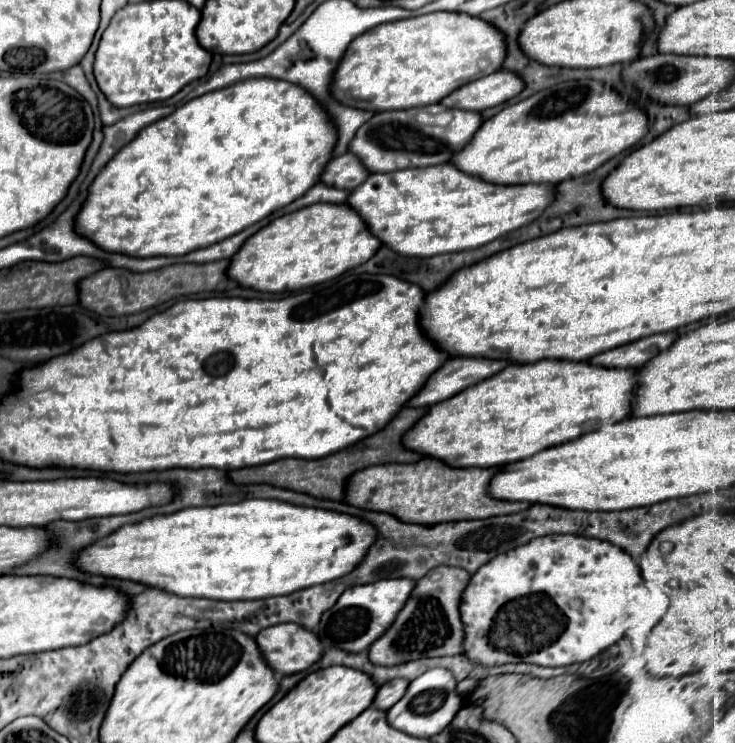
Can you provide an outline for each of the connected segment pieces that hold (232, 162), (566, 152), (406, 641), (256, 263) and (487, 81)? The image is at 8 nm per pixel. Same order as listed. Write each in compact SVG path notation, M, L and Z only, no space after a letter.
M251 78L251 80L237 82L233 86L227 86L227 88L215 90L215 92L207 92L207 94L183 104L171 116L161 118L161 120L153 122L151 126L145 126L133 140L133 144L123 146L113 156L113 160L107 162L107 166L95 176L95 180L89 186L87 200L81 204L81 210L75 218L75 230L77 230L77 234L85 236L87 240L91 240L95 246L103 248L105 252L115 252L115 254L125 254L125 256L135 256L135 258L189 254L189 250L199 250L199 248L211 246L215 242L221 242L221 240L241 232L243 228L251 226L253 222L259 222L261 218L269 216L277 208L283 208L289 202L297 200L299 196L303 196L311 186L315 186L319 182L319 176L331 158L335 140L337 140L337 132L335 132L333 124L329 122L329 116L317 104L317 100L313 100L313 96L307 94L303 88L293 86L289 82L275 80L275 78Z
M577 80L563 82L549 90L541 90L517 104L511 104L485 120L477 134L453 154L451 162L465 174L477 174L485 182L497 182L499 186L517 186L517 184L559 184L569 178L579 178L593 172L609 158L621 154L623 150L635 146L649 128L649 118L637 106L625 102L617 92L595 80Z
M437 566L425 574L411 592L405 608L399 612L393 626L369 648L369 658L377 666L395 666L401 662L433 656L457 656L463 646L463 622L459 618L461 594L467 588L471 574L453 566Z
M313 204L309 208L301 208L297 212L275 218L257 234L253 234L231 258L229 278L245 288L253 288L259 292L295 292L331 280L345 270L367 262L379 246L381 242L373 234L369 234L365 222L359 218L359 214L353 214L347 204Z
M497 70L495 74L457 88L449 96L445 96L441 104L447 108L481 112L517 96L523 86L525 84L521 82L521 78L517 78L517 74L509 74L509 70Z

